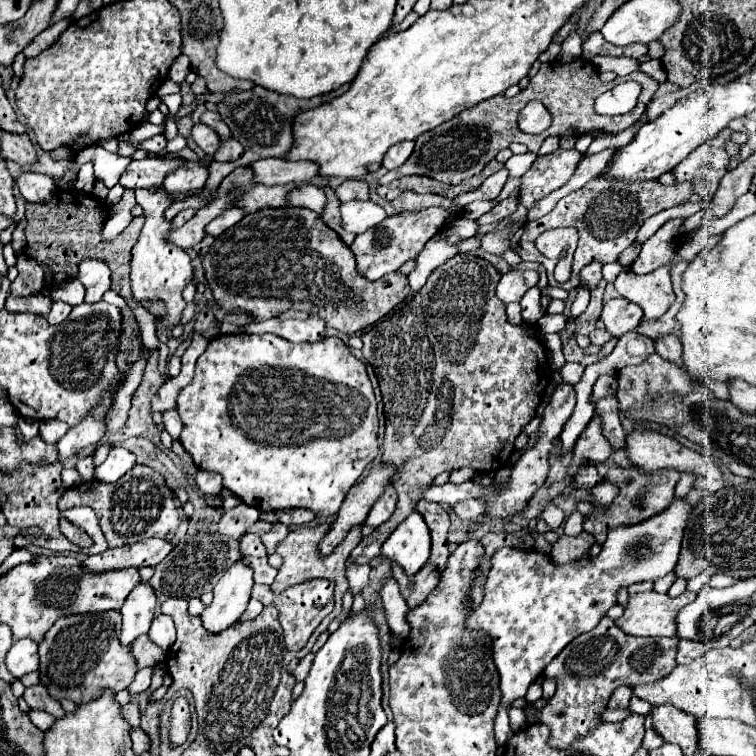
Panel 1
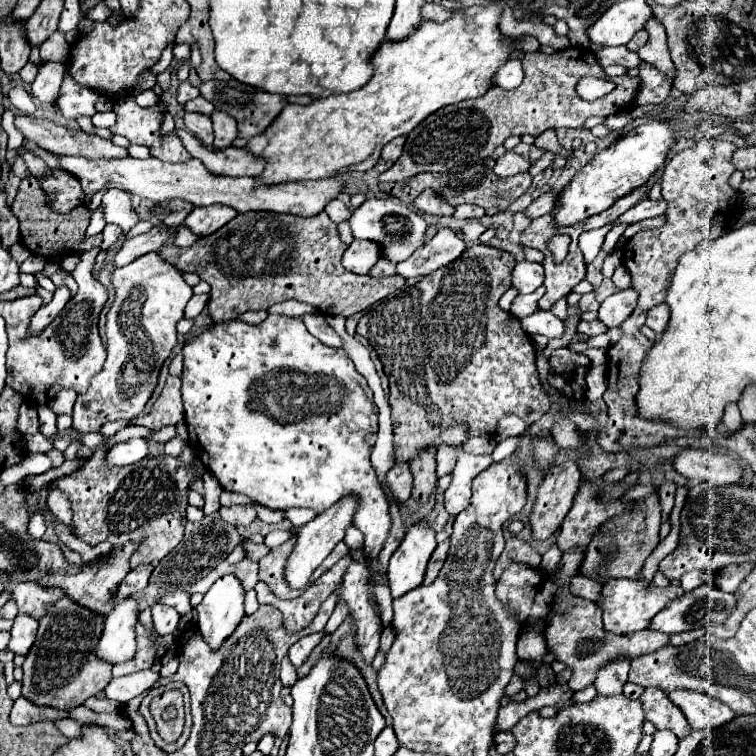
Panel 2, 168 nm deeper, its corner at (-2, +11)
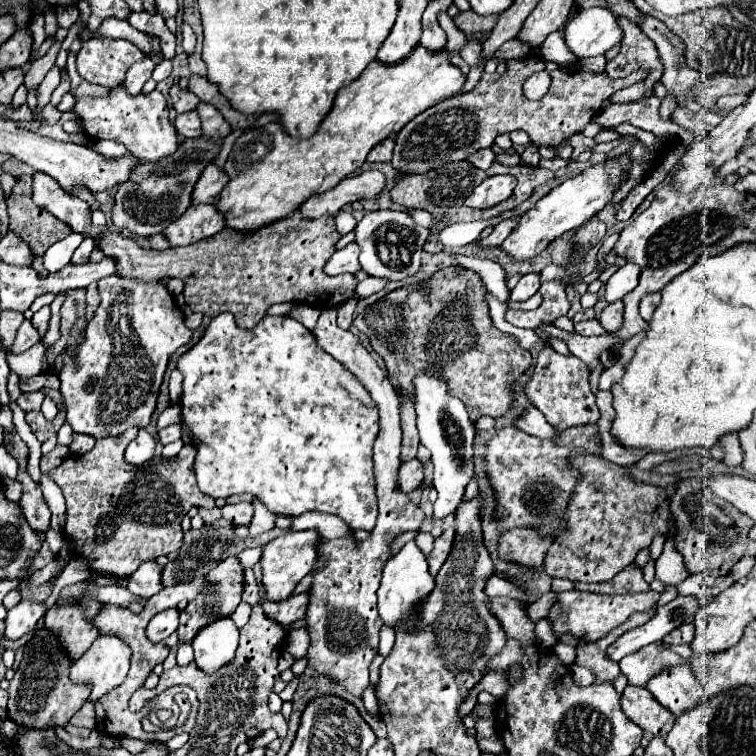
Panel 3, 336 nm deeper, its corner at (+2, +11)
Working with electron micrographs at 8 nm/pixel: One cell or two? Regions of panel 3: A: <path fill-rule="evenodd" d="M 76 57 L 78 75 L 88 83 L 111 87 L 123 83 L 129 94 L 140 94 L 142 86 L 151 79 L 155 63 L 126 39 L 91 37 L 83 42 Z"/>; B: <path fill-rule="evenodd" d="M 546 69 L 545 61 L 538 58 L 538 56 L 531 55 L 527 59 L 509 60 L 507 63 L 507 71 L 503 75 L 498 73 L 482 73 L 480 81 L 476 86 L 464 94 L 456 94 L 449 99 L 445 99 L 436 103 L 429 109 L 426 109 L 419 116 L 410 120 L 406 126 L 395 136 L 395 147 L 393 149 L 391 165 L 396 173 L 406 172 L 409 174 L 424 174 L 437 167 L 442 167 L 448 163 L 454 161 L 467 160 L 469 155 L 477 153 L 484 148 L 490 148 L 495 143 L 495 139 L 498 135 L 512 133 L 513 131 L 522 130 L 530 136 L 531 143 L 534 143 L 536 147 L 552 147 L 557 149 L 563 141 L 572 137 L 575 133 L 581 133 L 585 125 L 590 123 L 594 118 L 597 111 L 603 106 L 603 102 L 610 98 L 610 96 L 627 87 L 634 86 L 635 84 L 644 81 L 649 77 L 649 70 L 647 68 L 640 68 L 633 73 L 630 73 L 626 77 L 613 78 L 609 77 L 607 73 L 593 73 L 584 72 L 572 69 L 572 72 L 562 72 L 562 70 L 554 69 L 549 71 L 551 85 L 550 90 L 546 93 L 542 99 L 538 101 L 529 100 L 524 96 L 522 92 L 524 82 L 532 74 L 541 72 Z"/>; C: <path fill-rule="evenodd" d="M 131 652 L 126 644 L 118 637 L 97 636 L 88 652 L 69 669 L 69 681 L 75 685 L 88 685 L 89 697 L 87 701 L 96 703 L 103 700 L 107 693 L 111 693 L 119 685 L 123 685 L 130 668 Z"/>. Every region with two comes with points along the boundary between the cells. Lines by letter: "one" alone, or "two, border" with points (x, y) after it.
A: two, border (145, 56), (136, 60), (127, 69), (124, 81)
B: one
C: one

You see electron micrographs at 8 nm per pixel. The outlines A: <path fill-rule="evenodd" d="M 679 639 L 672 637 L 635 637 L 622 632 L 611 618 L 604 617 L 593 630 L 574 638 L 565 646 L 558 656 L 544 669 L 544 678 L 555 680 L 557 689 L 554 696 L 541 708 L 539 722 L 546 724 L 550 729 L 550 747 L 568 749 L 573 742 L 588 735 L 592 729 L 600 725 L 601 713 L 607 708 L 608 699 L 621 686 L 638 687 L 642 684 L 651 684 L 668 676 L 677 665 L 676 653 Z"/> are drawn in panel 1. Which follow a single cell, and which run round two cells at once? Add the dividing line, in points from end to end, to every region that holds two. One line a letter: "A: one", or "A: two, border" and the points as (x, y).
A: one

